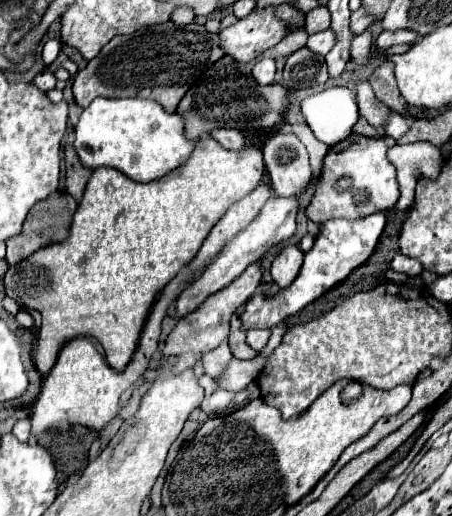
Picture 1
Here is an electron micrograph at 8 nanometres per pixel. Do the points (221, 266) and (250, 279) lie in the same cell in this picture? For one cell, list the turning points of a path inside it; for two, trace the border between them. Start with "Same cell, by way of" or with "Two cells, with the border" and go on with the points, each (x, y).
Two cells, with the border (176, 318), (185, 317), (189, 312), (198, 309), (210, 295), (217, 293), (226, 285), (232, 283), (251, 264), (259, 263)

